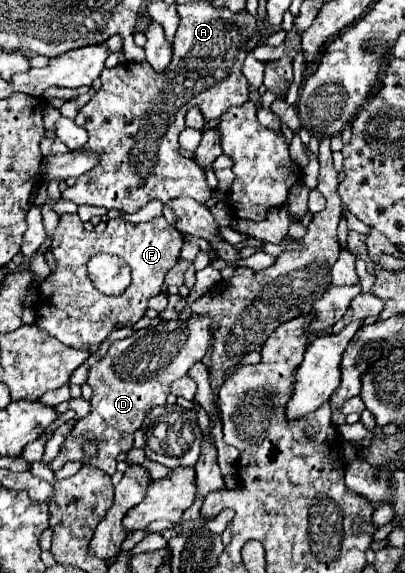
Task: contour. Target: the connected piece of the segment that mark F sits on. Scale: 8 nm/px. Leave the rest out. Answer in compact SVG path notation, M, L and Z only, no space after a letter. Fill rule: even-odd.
M78 213L60 215L60 223L52 235L52 253L56 269L40 283L34 311L38 313L36 325L48 335L56 337L66 347L86 349L90 355L98 351L106 337L122 327L132 327L148 309L148 299L160 295L166 273L178 263L182 233L174 231L160 215L148 223L128 223L124 219L110 219L102 233L86 231ZM110 253L122 257L132 269L132 285L118 297L106 297L94 289L86 277L86 263L90 255Z

